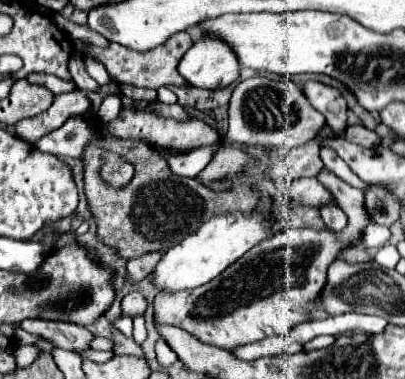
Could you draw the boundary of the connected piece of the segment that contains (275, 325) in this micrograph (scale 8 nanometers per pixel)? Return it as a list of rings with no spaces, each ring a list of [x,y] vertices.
[[[320,172],[318,180],[334,192],[340,208],[348,212],[348,226],[342,232],[334,236],[308,236],[308,228],[286,228],[246,252],[242,260],[236,260],[210,284],[190,292],[158,292],[154,298],[156,324],[178,326],[206,344],[234,350],[266,336],[286,336],[296,324],[328,318],[318,308],[322,288],[326,286],[326,270],[340,258],[344,248],[360,242],[370,216],[366,216],[362,190],[348,186],[330,172]]]

